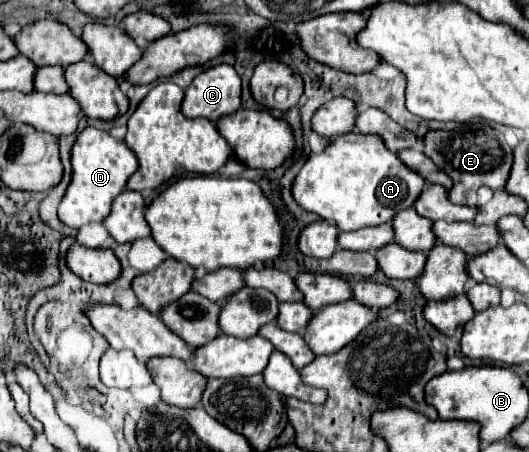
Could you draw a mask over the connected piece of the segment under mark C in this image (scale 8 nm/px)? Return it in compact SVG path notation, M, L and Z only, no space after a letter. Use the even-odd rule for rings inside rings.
M229 64L201 72L185 90L183 114L187 118L207 118L217 122L241 108L241 78Z

